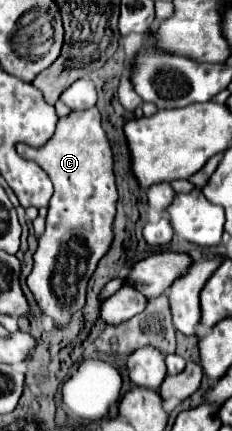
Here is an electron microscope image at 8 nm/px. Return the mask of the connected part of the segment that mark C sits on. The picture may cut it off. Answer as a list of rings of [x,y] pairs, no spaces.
[[[87,108],[69,112],[59,118],[55,134],[45,146],[27,148],[27,144],[17,144],[17,154],[25,160],[37,162],[55,186],[49,202],[45,234],[39,238],[27,286],[31,288],[41,312],[51,316],[57,324],[65,324],[83,308],[87,282],[113,242],[117,188],[111,146],[101,128],[99,110]]]

